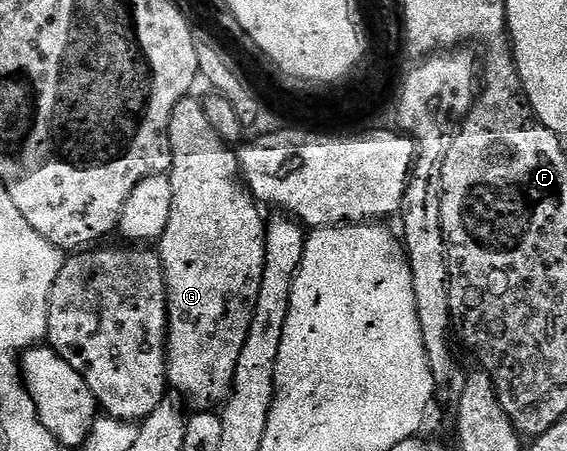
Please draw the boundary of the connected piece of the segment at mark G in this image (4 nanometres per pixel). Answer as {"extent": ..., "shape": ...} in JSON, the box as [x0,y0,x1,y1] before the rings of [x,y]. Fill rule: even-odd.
{"extent":[156,95,267,410],"shape":[[[189,95],[180,102],[176,102],[176,110],[172,110],[172,122],[170,123],[170,145],[172,146],[172,166],[168,175],[172,186],[172,214],[168,214],[168,226],[164,226],[164,234],[156,244],[157,251],[162,257],[162,269],[166,279],[166,315],[168,317],[166,378],[169,387],[175,393],[181,394],[189,403],[191,400],[195,404],[193,406],[195,409],[206,410],[211,406],[221,405],[229,397],[234,386],[236,362],[240,362],[240,350],[244,350],[244,342],[248,338],[248,330],[252,326],[256,298],[260,298],[260,282],[264,274],[264,258],[266,257],[267,221],[262,220],[263,209],[243,181],[242,173],[238,167],[237,151],[212,128],[212,123],[208,122],[208,117],[202,109],[201,99]]]}

